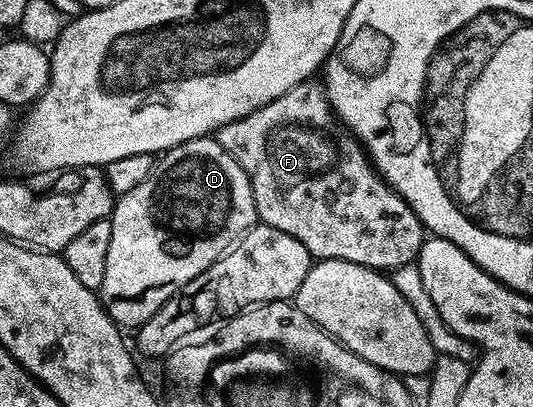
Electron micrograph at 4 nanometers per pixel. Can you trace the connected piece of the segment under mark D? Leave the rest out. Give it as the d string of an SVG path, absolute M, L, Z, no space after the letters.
M212 135L197 136L160 153L143 182L114 203L111 219L111 246L99 299L113 323L125 330L147 323L177 291L226 255L258 223L248 174Z

